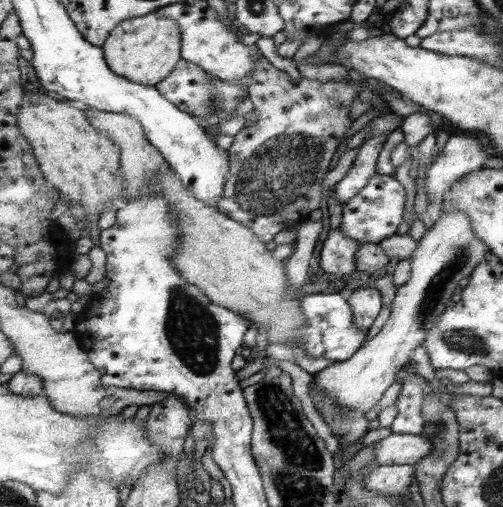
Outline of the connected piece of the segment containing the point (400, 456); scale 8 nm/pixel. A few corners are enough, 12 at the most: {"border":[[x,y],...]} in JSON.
{"border":[[424,435],[372,444],[379,465],[414,465],[432,454]]}

